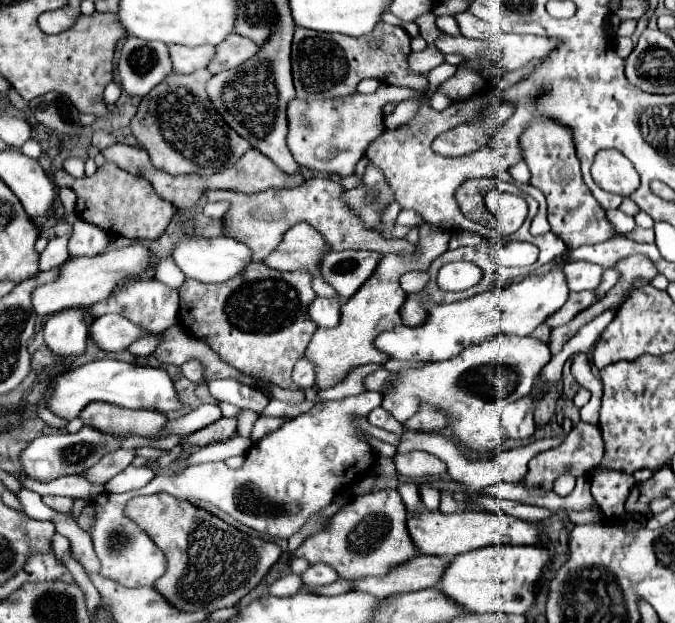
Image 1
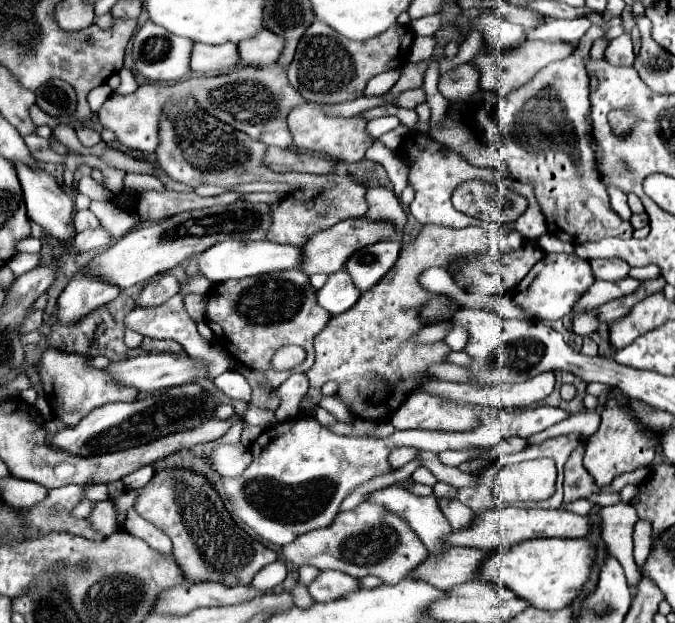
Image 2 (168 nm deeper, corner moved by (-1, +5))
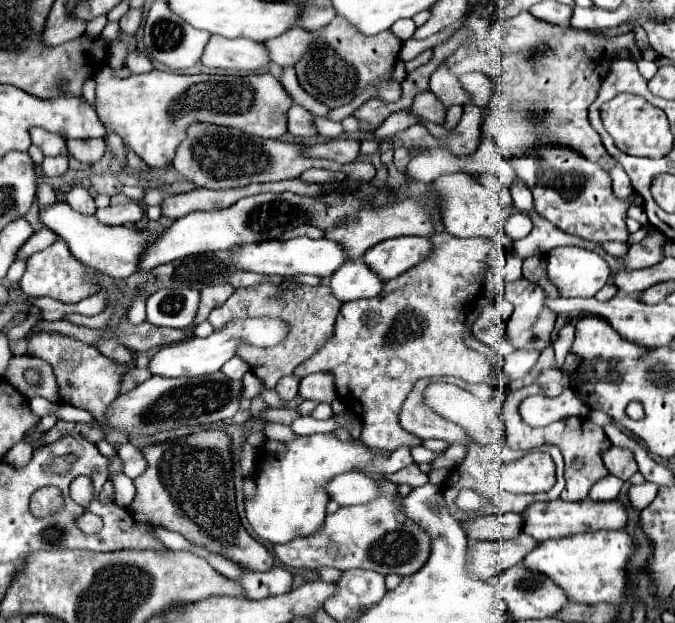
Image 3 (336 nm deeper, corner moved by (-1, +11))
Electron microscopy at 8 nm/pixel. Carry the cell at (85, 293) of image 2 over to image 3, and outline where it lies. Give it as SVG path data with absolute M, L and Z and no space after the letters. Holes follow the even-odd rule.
M58 200L58 202L42 208L40 220L46 228L50 228L60 240L64 240L68 244L74 258L78 262L82 262L88 270L106 274L106 276L118 278L118 280L124 280L136 272L138 252L142 252L142 244L146 244L146 240L150 240L150 236L154 236L150 232L142 232L142 230L134 230L134 228L126 228L126 226L110 228L110 226L98 224L98 220L94 220L94 216L82 216L80 212L74 212L70 208L70 204L64 200Z

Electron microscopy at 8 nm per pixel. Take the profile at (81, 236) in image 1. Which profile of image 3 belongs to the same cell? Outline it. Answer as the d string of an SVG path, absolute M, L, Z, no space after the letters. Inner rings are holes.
M74 186L68 194L66 194L66 202L80 214L94 214L96 206L94 206L94 198L92 194L82 188L82 186Z

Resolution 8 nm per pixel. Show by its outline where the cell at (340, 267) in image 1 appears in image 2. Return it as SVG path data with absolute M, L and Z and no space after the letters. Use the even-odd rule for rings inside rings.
M384 240L366 246L364 250L358 250L354 256L350 256L346 262L346 272L352 276L354 284L366 292L376 286L380 278L394 266L402 246L402 240Z

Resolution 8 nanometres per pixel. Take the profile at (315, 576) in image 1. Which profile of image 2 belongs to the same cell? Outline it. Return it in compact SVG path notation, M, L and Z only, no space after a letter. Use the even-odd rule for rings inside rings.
M326 570L320 572L320 576L308 586L308 592L316 602L332 602L334 598L342 598L350 594L350 590L358 590L358 588L360 584L356 578L336 570Z

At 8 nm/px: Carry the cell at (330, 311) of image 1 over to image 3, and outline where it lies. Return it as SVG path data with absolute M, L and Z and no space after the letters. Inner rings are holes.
M344 262L328 280L332 294L344 304L380 294L382 280L364 262Z

